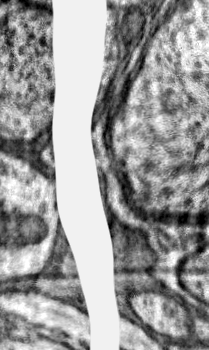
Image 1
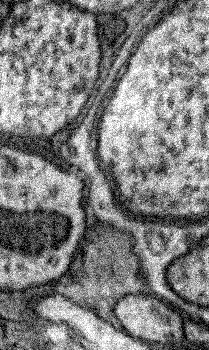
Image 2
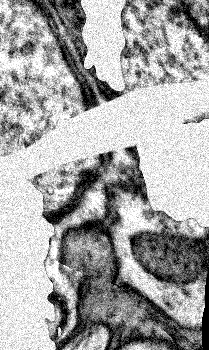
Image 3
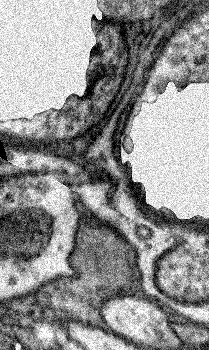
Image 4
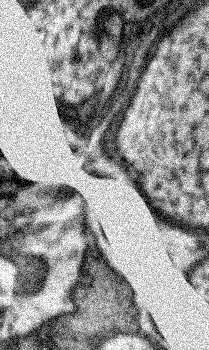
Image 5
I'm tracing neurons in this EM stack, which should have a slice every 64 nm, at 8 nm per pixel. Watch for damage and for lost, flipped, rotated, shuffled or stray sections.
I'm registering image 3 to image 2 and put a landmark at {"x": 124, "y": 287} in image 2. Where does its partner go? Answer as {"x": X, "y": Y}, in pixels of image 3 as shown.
{"x": 103, "y": 311}

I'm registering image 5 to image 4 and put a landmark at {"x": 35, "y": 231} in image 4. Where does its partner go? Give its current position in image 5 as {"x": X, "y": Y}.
{"x": 26, "y": 268}

